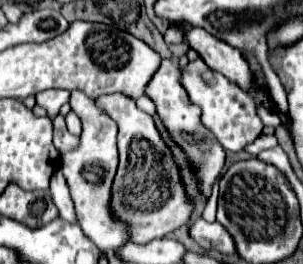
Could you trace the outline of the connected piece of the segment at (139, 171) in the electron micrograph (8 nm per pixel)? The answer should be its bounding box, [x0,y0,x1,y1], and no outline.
[96,94,192,244]

